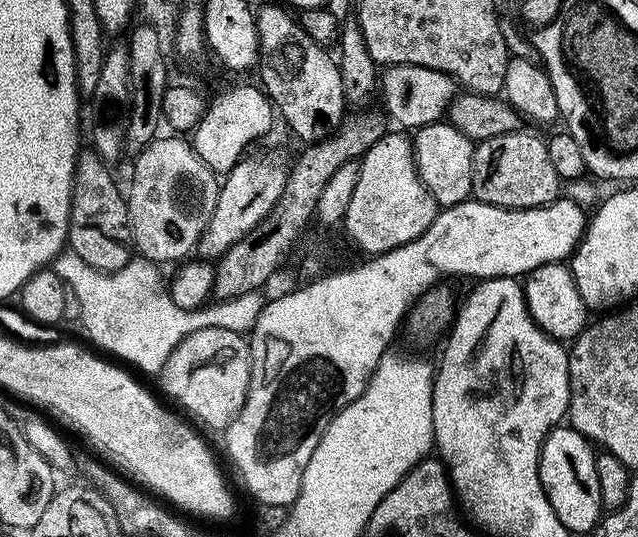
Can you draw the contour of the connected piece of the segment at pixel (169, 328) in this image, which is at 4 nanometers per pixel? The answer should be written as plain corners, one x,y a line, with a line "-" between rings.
65,249
51,268
78,302
79,319
93,347
153,375
160,374
171,351
195,331
223,329
242,335
252,332
267,300
264,292
257,290
229,300
216,300
200,309
178,307
165,290
164,282
161,283
160,266
140,255
130,258
128,264
114,273
103,273
85,263
73,250

